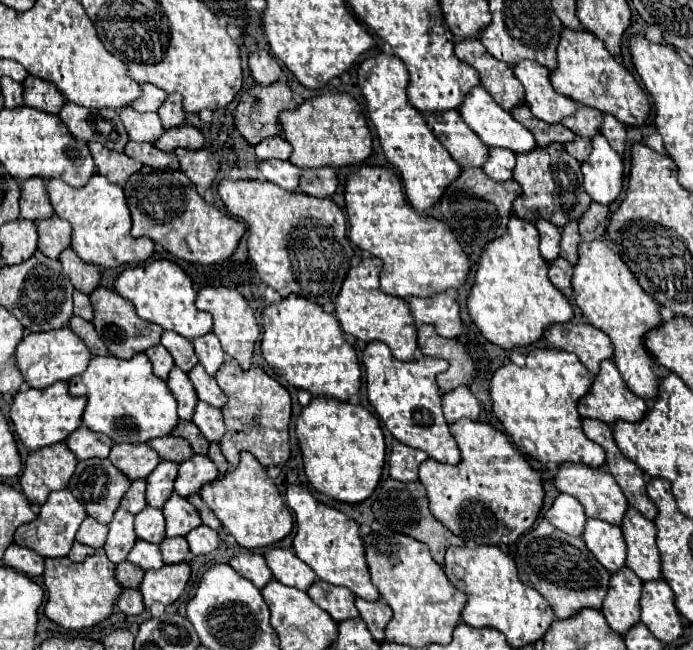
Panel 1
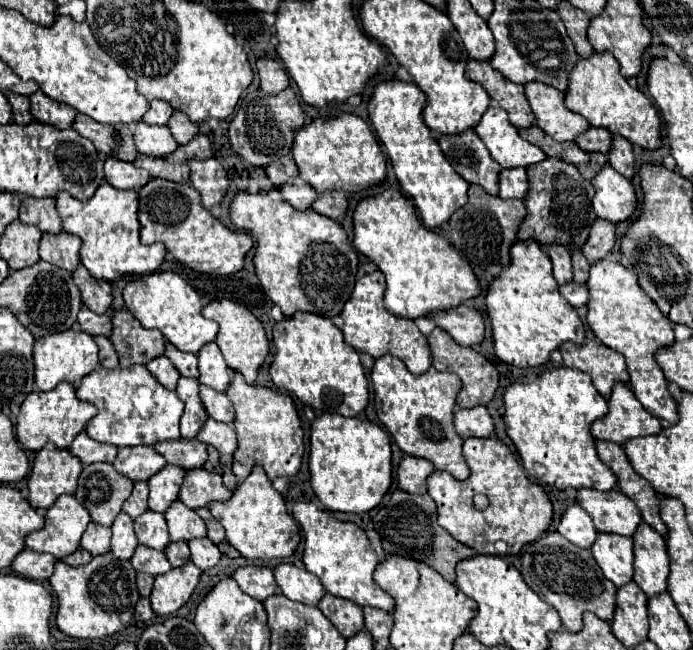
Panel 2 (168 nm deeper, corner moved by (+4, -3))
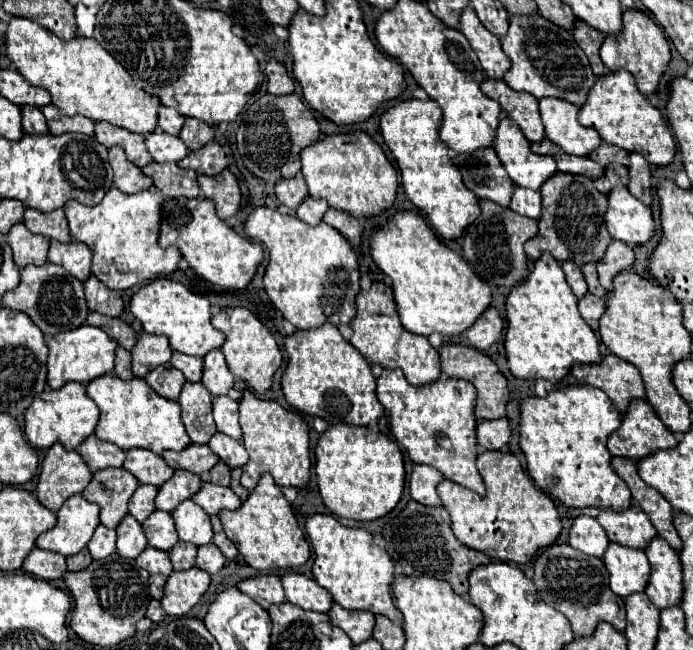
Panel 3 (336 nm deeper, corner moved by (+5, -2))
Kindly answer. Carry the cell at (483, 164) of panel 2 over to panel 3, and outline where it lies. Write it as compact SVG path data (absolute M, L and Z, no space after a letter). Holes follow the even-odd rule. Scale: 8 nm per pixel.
M491 147L471 153L457 153L453 157L453 165L461 171L463 183L477 197L491 199L503 207L509 205L513 181L509 179L507 171L503 171L503 165Z

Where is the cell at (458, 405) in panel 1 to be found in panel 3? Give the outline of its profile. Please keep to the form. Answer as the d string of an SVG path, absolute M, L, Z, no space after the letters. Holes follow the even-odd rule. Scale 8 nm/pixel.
M477 419L475 431L481 449L503 449L511 437L507 419Z

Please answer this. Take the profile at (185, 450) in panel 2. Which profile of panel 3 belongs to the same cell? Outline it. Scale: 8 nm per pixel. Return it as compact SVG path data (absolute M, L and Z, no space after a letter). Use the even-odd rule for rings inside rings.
M187 445L183 451L163 451L163 459L173 467L173 469L187 469L195 475L205 475L217 461L219 457L209 453L207 445Z

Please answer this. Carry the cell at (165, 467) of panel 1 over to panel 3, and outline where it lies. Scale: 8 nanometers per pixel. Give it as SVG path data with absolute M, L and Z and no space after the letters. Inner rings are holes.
M183 469L175 471L173 477L159 487L159 493L155 497L155 507L171 513L181 501L189 499L195 491L199 491L199 483L201 477L197 477L195 473Z

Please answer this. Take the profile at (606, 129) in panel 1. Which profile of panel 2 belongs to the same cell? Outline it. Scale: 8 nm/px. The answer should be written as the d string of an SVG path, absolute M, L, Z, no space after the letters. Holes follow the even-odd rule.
M616 136L612 142L612 150L608 154L608 160L616 172L620 172L628 180L632 180L632 176L634 176L634 152L632 152L632 144L628 140Z

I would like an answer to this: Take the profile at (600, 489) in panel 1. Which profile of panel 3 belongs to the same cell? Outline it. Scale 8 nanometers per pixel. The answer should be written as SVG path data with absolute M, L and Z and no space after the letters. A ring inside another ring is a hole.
M631 503L623 511L601 509L597 515L597 521L605 527L609 541L625 545L625 547L645 549L649 539L657 535L649 517L635 503Z

